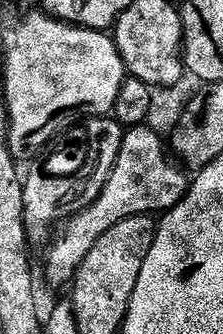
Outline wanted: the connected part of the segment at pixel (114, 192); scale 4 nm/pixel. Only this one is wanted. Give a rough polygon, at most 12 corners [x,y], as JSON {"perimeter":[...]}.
{"perimeter":[[149,127],[124,131],[93,206],[46,249],[47,280],[66,289],[105,230],[166,214],[189,176]]}

